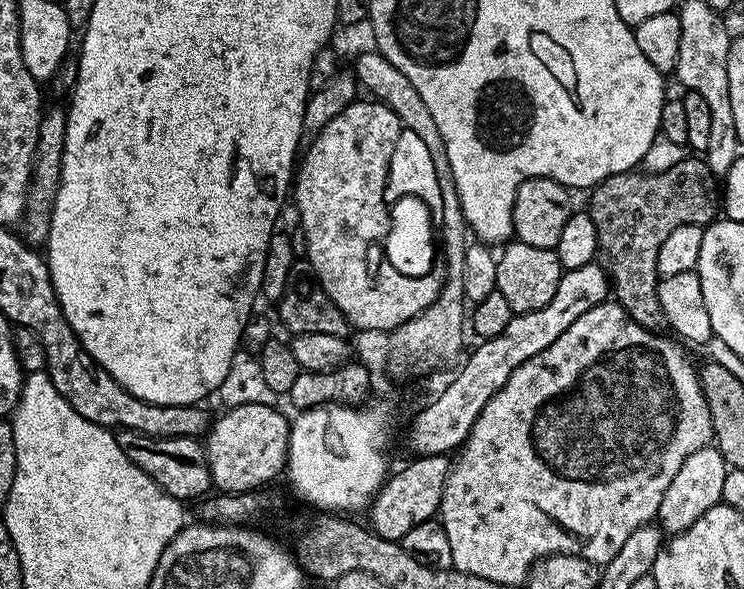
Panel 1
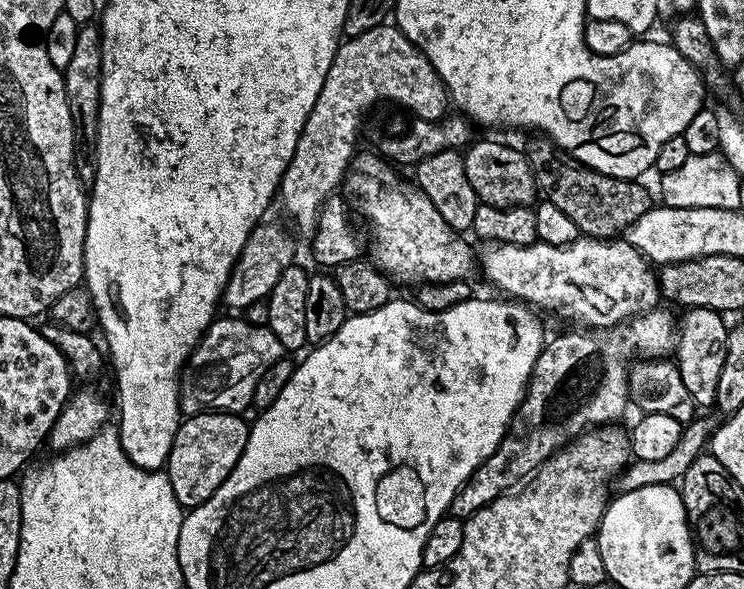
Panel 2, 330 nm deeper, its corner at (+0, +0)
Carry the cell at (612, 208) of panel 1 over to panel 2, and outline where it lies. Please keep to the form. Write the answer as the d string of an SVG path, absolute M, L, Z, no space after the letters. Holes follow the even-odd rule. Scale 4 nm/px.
M540 134L535 138L537 140L530 141L526 147L526 155L530 170L536 176L537 189L543 199L554 202L558 210L563 210L585 237L619 237L653 207L654 200L648 197L639 179L623 180L602 174L578 162L578 158L574 158L564 148L559 148L547 136Z

